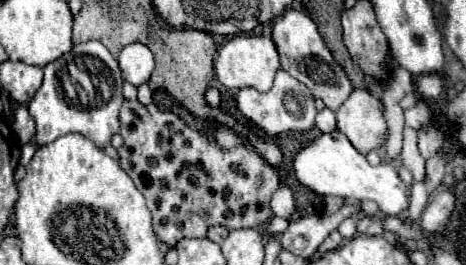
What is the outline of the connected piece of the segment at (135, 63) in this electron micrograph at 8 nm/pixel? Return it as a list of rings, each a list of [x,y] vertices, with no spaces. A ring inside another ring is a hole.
[[[131,43],[131,45],[123,47],[117,61],[119,61],[119,69],[121,69],[125,81],[129,81],[135,87],[149,81],[149,77],[153,73],[153,65],[155,65],[153,53],[141,43]]]

